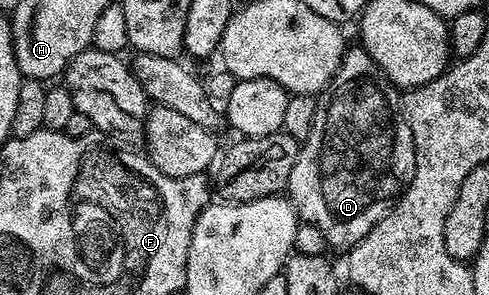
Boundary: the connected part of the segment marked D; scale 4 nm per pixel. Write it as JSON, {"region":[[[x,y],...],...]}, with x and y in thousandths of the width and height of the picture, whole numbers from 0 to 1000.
{"region":[[[724,153],[708,169],[697,227],[681,258],[669,308],[673,339],[661,336],[665,329],[648,336],[636,451],[613,488],[616,515],[599,539],[587,661],[605,702],[609,732],[622,753],[650,769],[675,841],[712,844],[759,790],[763,766],[818,664],[830,631],[832,597],[845,573],[849,492],[836,417],[820,369],[814,312],[744,159]]]}

